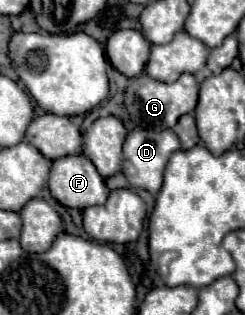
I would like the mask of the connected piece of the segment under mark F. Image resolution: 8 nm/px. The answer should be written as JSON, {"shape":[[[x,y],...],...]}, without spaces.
{"shape":[[[82,153],[54,161],[48,189],[58,203],[74,209],[102,205],[110,193],[92,161]]]}

